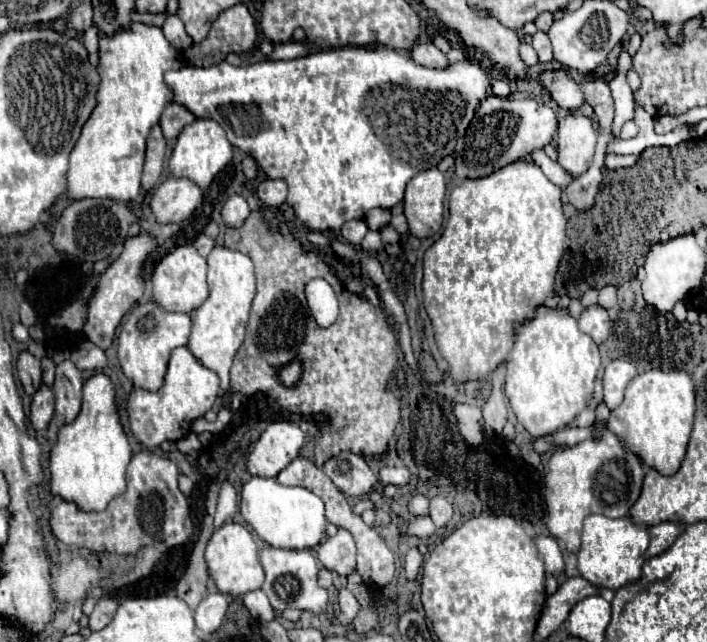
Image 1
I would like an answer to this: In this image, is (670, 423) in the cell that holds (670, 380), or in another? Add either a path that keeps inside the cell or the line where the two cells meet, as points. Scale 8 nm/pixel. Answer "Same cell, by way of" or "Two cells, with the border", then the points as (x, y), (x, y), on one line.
Same cell, by way of (672, 401)

